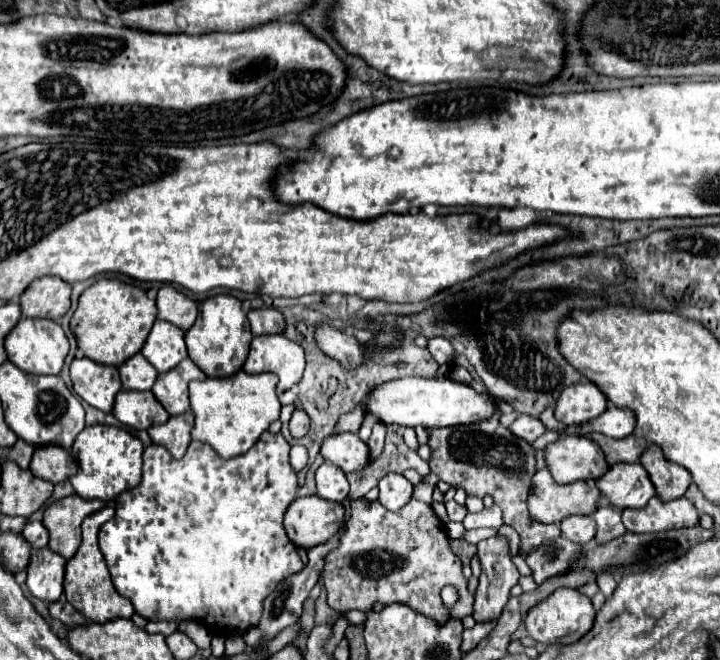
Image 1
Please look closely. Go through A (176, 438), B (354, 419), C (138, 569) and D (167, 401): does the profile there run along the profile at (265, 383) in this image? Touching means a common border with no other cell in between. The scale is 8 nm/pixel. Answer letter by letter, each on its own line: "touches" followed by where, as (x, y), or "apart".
A: touches (193, 424)
B: apart
C: touches (219, 454)
D: touches (188, 389)

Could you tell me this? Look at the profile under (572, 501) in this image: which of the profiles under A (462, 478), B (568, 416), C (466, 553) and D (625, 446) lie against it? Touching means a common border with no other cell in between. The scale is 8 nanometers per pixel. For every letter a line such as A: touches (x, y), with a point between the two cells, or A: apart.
A: touches (527, 506)
B: apart
C: apart
D: apart

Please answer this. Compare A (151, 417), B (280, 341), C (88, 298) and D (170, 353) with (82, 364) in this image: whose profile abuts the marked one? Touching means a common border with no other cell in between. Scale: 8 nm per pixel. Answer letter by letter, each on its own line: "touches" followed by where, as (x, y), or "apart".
A: touches (114, 399)
B: apart
C: touches (102, 363)
D: apart

